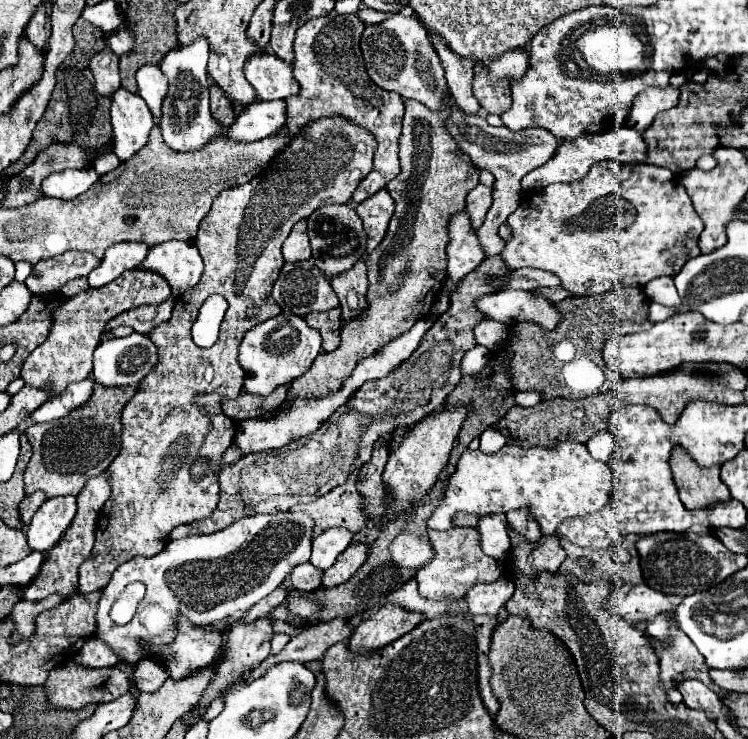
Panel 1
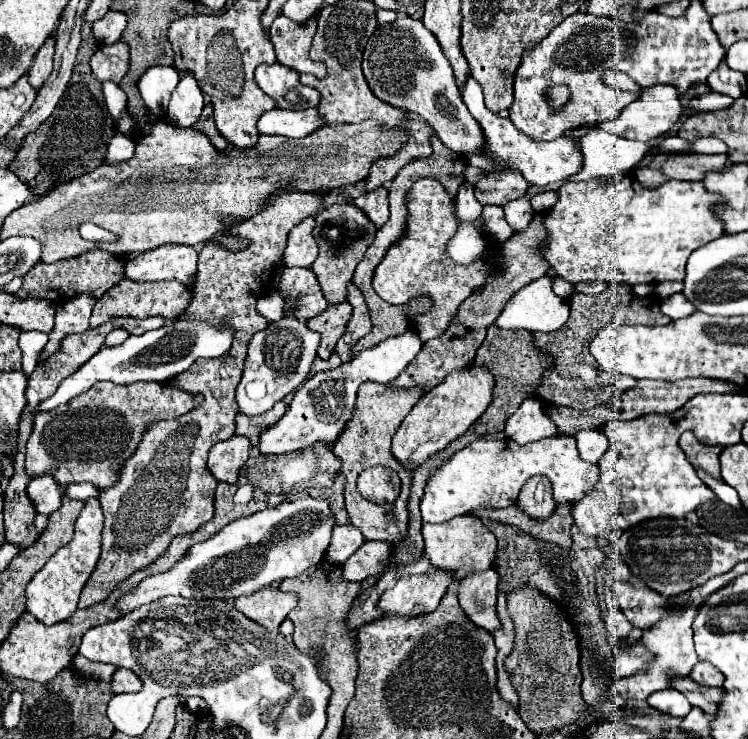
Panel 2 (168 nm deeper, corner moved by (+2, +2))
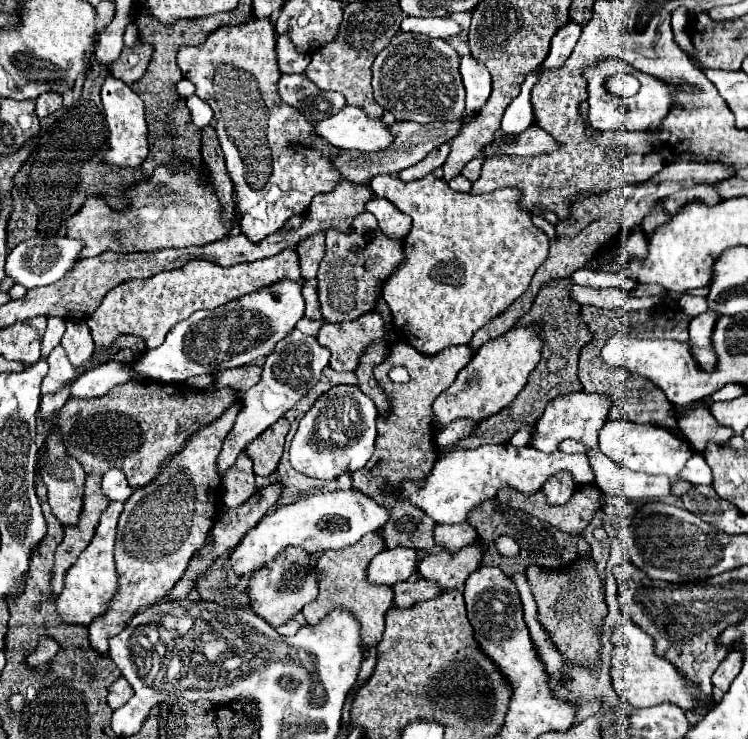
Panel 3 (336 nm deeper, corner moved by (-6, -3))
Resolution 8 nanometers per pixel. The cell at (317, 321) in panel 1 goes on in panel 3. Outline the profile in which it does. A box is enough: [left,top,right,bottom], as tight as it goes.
[318,312,388,372]

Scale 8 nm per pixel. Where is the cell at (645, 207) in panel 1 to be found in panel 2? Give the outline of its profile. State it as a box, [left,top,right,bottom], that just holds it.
[544,173,726,285]

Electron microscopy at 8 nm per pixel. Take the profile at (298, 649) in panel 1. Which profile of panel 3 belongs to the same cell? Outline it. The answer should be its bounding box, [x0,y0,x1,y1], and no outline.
[392,578,440,608]

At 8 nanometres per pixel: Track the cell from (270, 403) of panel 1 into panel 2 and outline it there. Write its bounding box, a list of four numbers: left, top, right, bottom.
[236,401,286,449]

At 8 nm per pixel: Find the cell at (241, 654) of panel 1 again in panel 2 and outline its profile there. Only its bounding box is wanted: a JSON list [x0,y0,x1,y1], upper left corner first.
[234,585,298,631]

